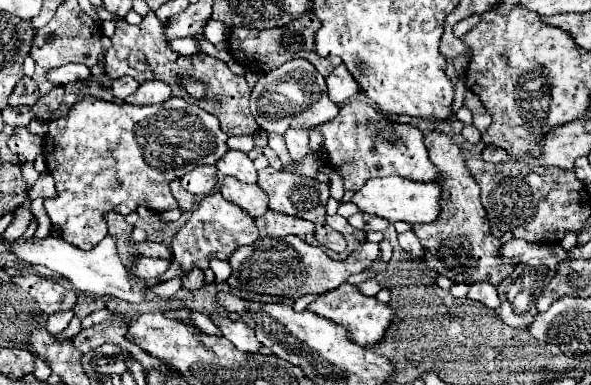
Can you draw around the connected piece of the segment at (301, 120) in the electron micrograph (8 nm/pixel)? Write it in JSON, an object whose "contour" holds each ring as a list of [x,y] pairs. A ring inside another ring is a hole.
{"contour":[[[293,58],[267,74],[259,74],[259,82],[255,84],[255,88],[251,92],[249,106],[251,106],[251,114],[253,114],[255,122],[259,124],[259,128],[263,128],[267,132],[275,132],[275,134],[285,134],[285,130],[289,130],[289,128],[321,126],[323,122],[333,120],[339,112],[339,108],[329,102],[325,78],[315,70],[315,66],[311,62],[307,62],[303,58]],[[299,80],[313,84],[315,92],[303,90],[299,86]]]}

